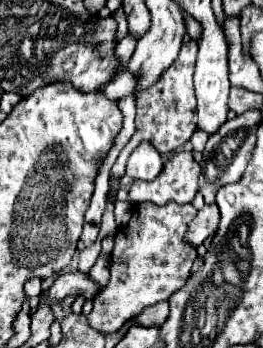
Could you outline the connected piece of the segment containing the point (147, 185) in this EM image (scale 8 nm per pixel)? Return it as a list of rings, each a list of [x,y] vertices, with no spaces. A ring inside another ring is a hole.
[[[180,151],[166,161],[162,173],[154,181],[134,181],[128,191],[128,203],[138,205],[152,201],[166,205],[168,201],[186,205],[198,193],[198,177],[202,167],[194,161],[190,151]]]

